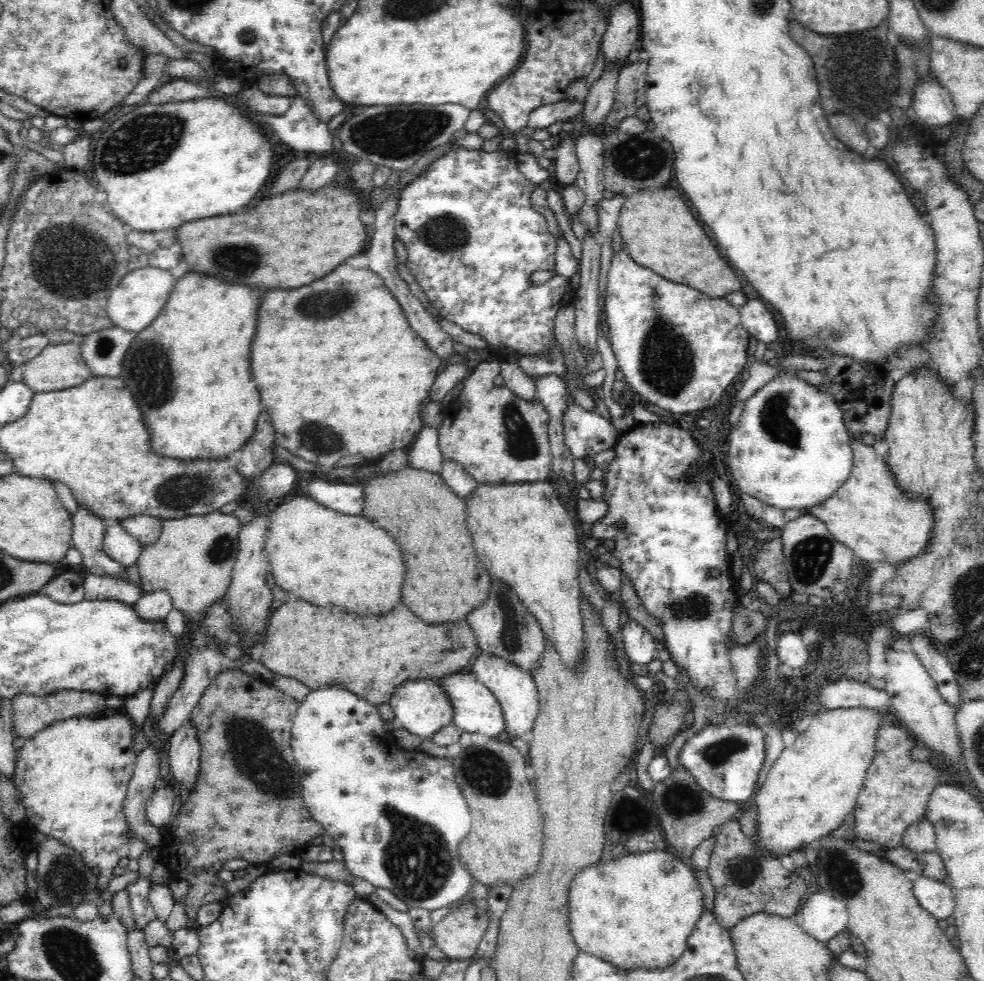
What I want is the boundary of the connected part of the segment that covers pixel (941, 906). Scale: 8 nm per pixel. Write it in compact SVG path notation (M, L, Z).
M921 875L912 876L912 881L914 896L926 912L938 920L953 915L955 900L949 882L939 882Z

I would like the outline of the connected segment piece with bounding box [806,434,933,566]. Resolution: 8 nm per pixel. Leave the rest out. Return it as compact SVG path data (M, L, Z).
M850 434L853 450L852 469L840 488L824 502L806 510L826 524L828 532L845 544L858 562L888 562L893 566L904 564L920 556L929 546L933 528L933 507L924 496L906 495L897 485L885 458L874 453L874 447Z

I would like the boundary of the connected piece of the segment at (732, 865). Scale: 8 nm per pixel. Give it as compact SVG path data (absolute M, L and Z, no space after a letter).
M730 819L716 829L716 842L707 870L715 888L713 915L724 929L733 929L742 919L756 913L790 918L800 911L804 901L805 881L783 868L778 857L762 852L753 838L742 833L736 819Z

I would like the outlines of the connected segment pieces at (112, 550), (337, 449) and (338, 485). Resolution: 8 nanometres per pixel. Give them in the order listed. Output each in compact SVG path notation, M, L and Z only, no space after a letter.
M117 520L108 522L102 549L108 557L128 568L137 564L142 545Z
M340 264L336 270L326 274L322 280L316 280L308 286L300 286L296 290L270 290L262 298L262 304L258 308L258 330L252 342L252 364L250 364L252 380L256 382L260 396L262 396L262 404L266 412L270 414L272 424L276 428L275 443L292 456L308 454L308 458L301 459L306 462L316 462L318 466L324 466L324 468L344 468L344 466L356 466L356 464L368 466L372 464L372 460L382 458L386 452L393 452L398 448L407 450L408 444L411 444L420 432L422 427L420 406L424 400L428 401L430 388L434 385L442 362L422 341L422 338L412 331L398 299L384 284L383 278L376 276L376 272L370 270L369 266L356 270L348 264Z
M316 478L310 481L310 496L316 502L330 506L330 510L338 510L342 514L360 516L362 514L362 488L354 484L342 484L344 480L326 481Z

